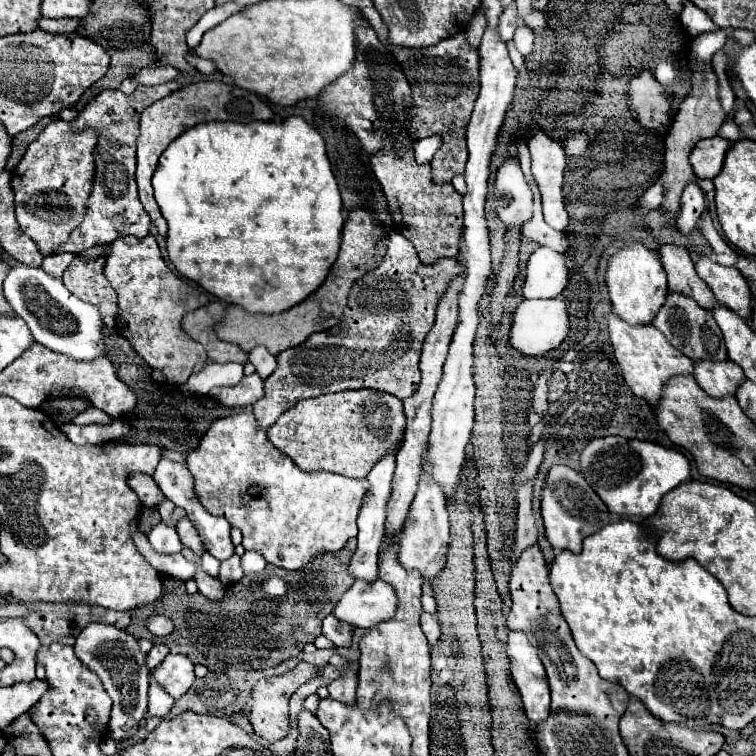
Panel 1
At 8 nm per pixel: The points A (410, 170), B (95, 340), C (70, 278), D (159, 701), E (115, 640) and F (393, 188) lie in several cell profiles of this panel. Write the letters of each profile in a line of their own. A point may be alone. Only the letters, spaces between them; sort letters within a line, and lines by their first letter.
A F
B
C
D
E

